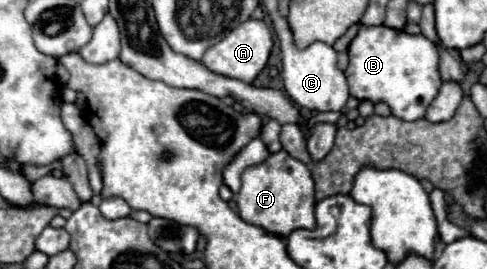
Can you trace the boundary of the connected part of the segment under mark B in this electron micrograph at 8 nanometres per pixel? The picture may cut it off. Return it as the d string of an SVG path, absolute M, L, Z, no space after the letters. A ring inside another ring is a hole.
M360 26L356 38L348 48L350 66L346 68L346 80L350 86L350 96L358 100L370 100L372 104L386 104L392 116L400 120L420 120L426 108L436 98L440 90L438 56L436 44L426 36L412 36L402 30L388 26Z

